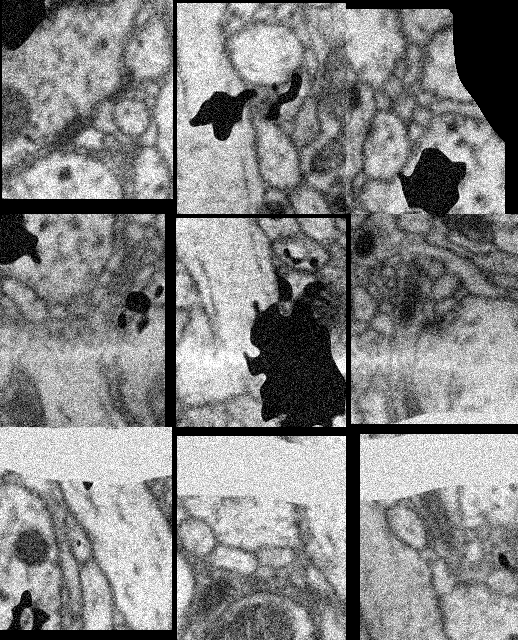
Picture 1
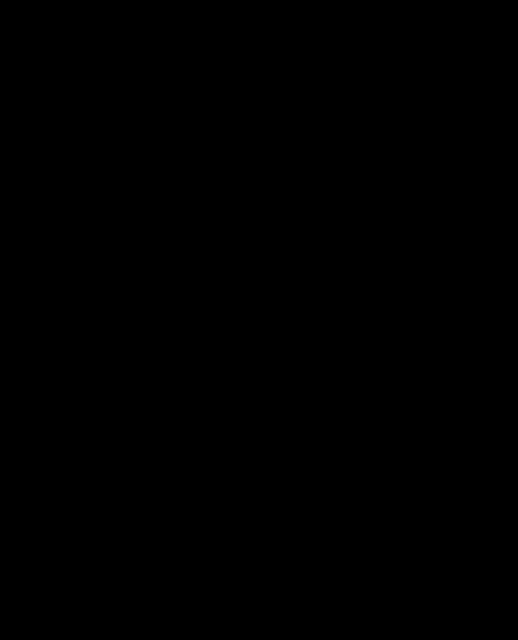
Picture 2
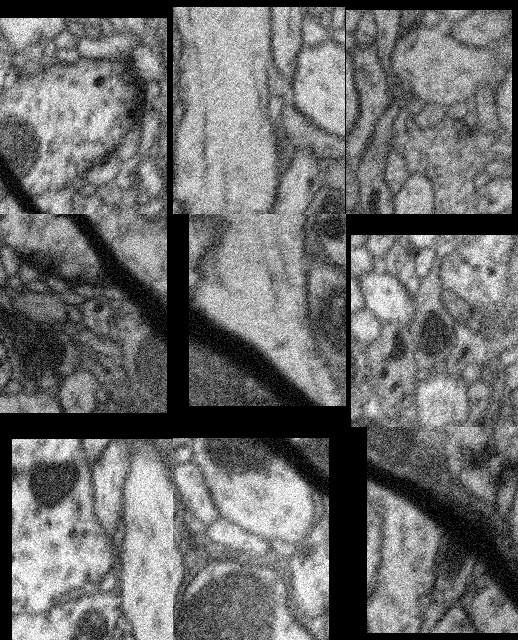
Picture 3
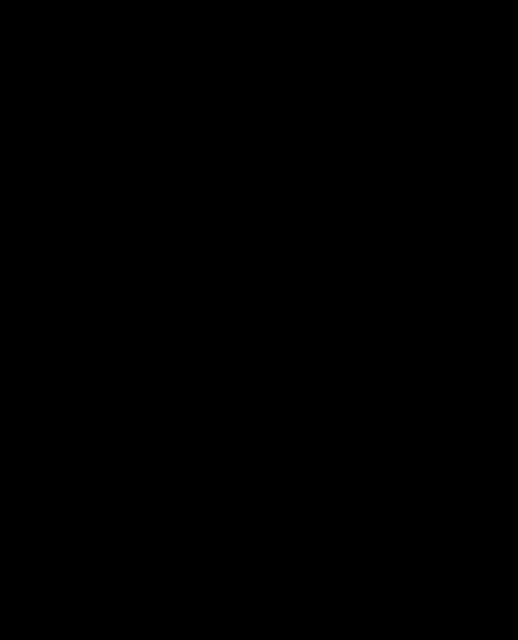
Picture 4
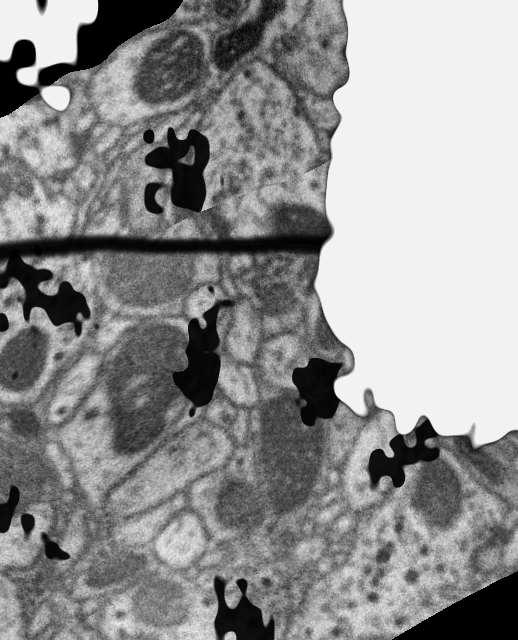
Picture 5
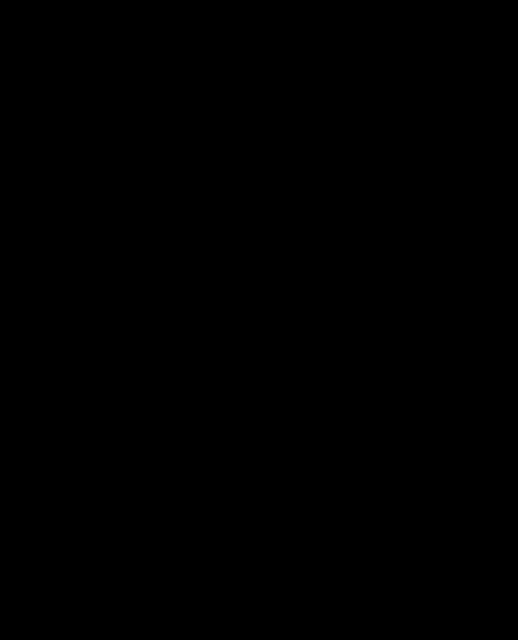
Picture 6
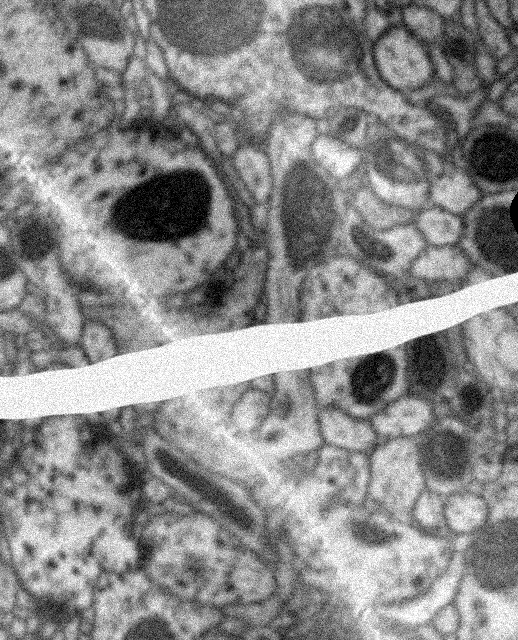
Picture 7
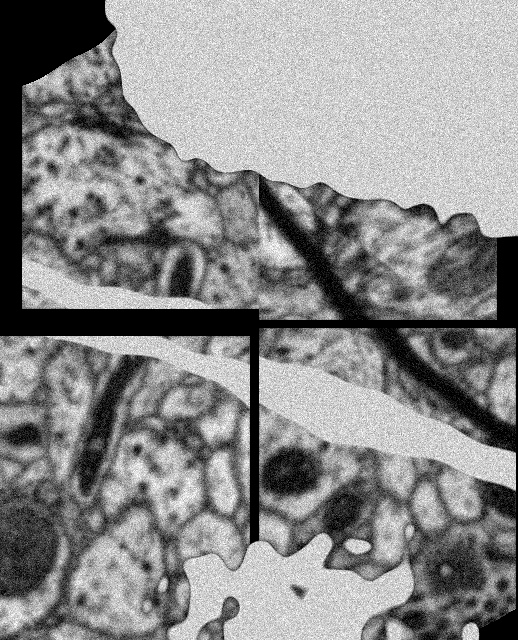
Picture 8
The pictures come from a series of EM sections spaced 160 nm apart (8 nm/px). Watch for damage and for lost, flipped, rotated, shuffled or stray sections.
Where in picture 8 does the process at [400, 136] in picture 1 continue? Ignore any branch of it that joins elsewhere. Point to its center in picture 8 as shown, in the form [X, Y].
[459, 488]

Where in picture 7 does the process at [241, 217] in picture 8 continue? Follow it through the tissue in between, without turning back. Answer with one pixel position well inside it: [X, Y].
[139, 331]

